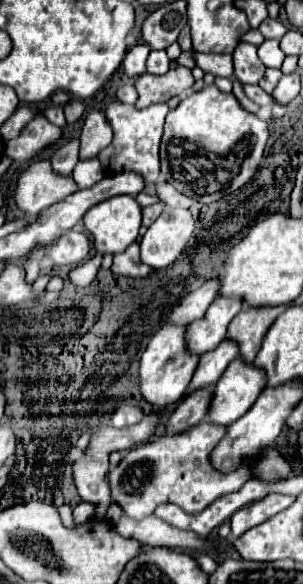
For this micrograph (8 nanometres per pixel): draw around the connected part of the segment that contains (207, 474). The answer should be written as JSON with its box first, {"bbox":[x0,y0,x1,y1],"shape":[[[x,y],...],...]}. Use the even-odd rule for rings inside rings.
{"bbox":[109,422,249,518],"shape":[[[201,422],[197,428],[183,432],[181,436],[163,436],[157,442],[147,442],[143,446],[133,448],[121,464],[109,472],[111,496],[123,508],[123,512],[131,518],[145,518],[153,514],[153,508],[163,502],[173,502],[181,506],[189,514],[197,514],[207,508],[217,496],[235,492],[249,480],[249,468],[237,468],[237,472],[221,474],[213,472],[209,464],[209,452],[217,446],[217,440],[225,436],[225,428],[217,428],[215,424]]]}

